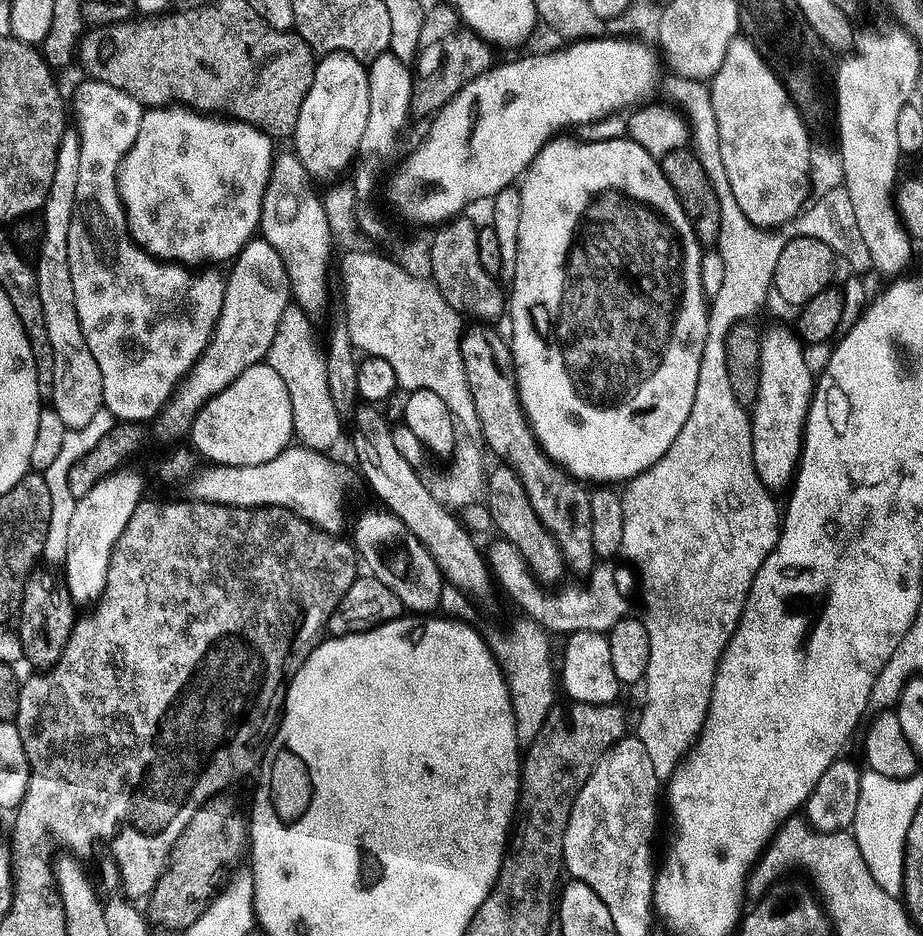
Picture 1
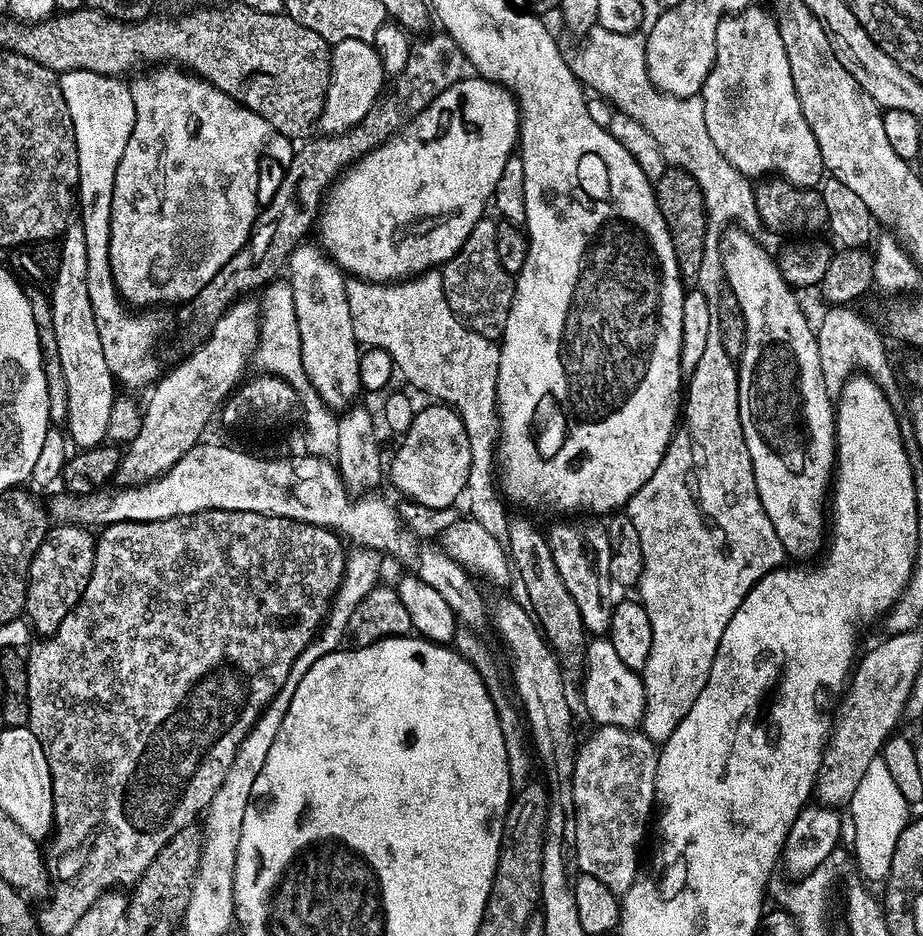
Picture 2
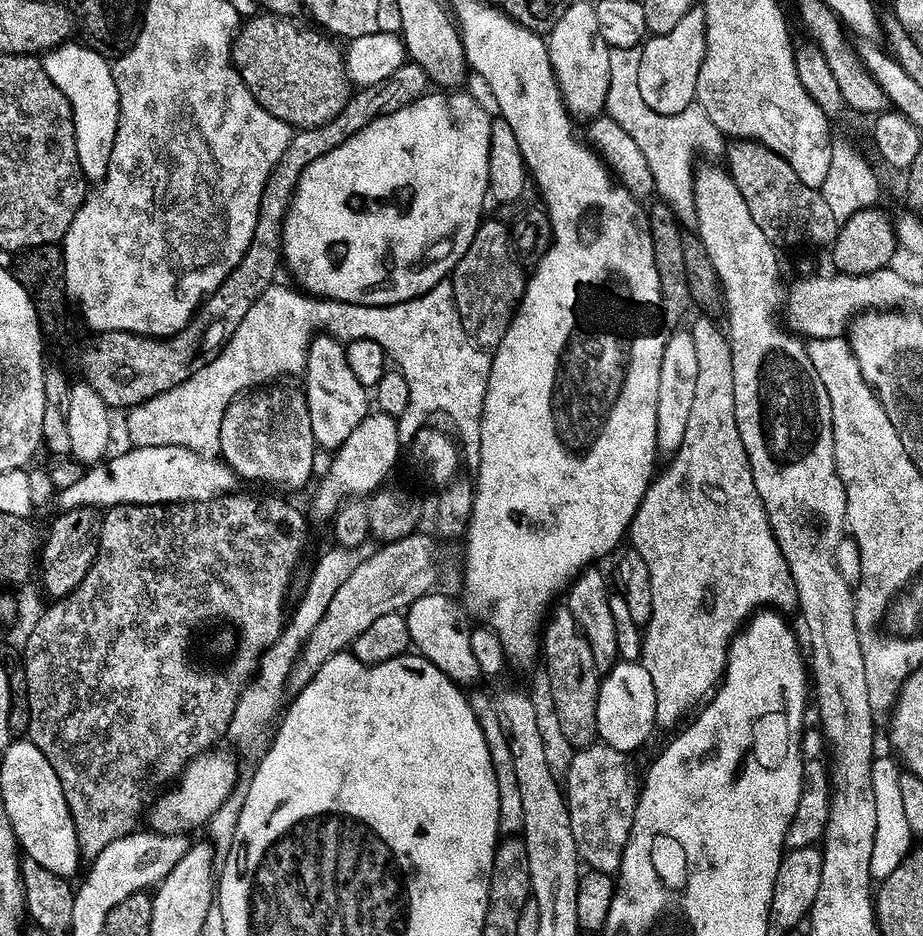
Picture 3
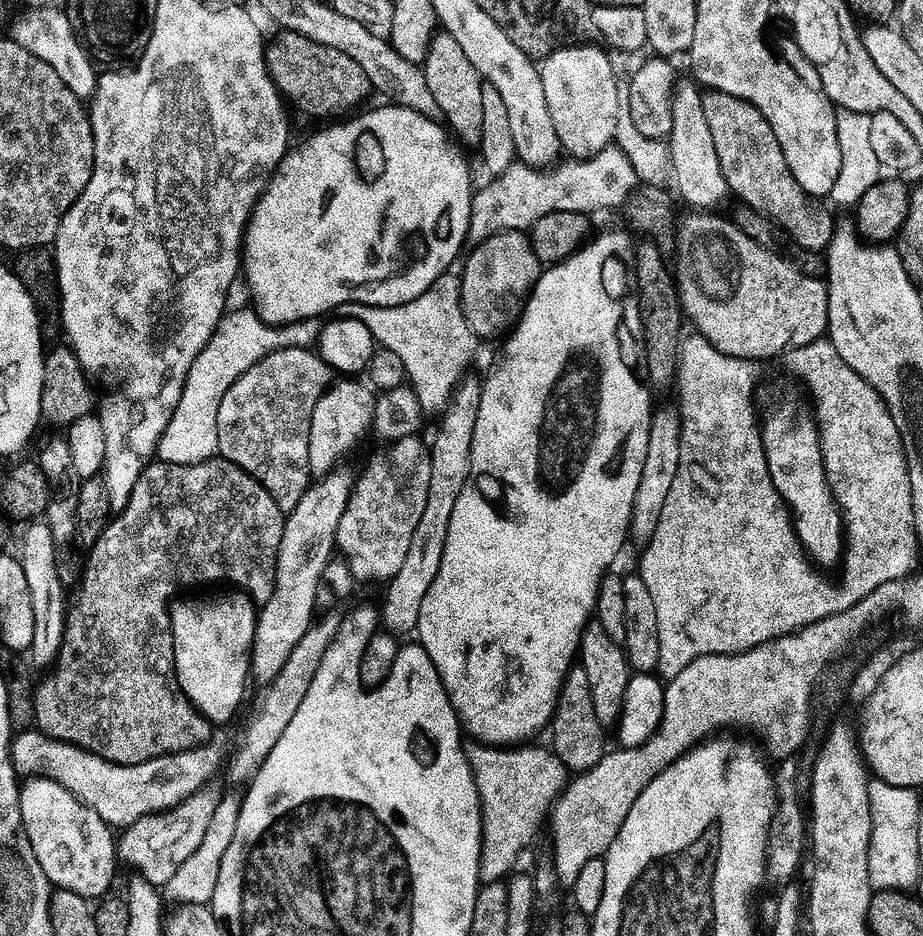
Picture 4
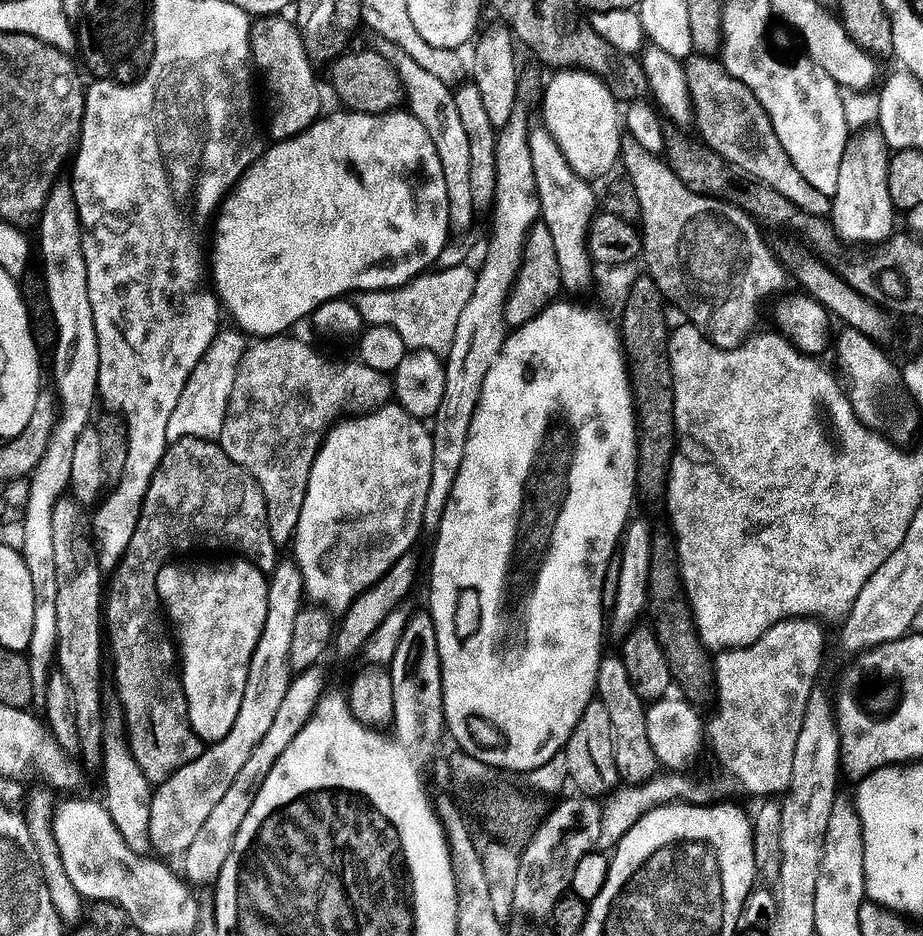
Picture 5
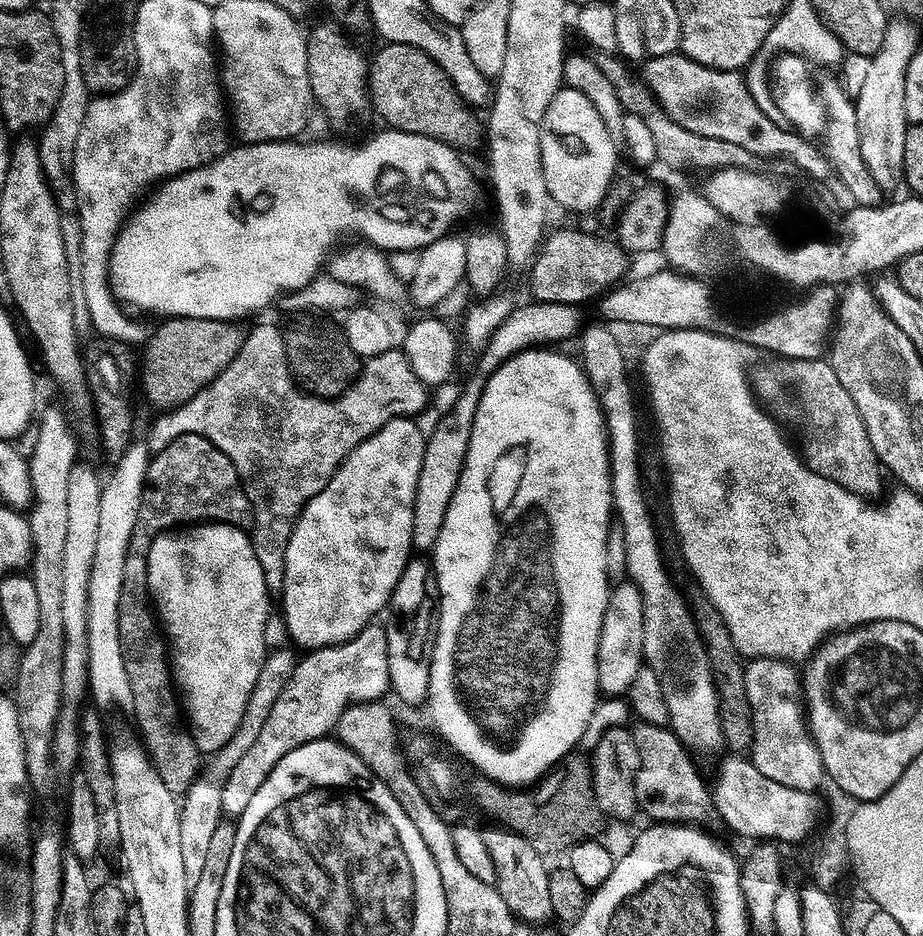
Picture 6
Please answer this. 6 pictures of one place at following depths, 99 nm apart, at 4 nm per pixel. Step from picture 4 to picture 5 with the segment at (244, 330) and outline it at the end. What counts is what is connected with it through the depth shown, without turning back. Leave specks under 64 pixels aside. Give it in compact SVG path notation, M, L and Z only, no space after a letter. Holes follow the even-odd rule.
M222 330L216 335L210 350L206 350L194 374L190 374L186 382L186 390L182 390L182 398L178 398L178 406L174 406L174 414L170 414L170 426L166 430L169 444L178 442L182 438L219 441L231 391L234 390L235 379L238 378L239 368L250 345L245 333L239 330L231 331Z

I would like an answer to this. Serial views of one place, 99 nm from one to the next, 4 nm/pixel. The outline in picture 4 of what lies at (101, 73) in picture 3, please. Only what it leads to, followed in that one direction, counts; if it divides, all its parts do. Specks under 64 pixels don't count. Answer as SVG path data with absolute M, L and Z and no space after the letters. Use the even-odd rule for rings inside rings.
M31 7L26 10L19 22L16 21L11 25L10 38L23 49L30 51L35 57L41 58L48 66L54 66L54 71L60 75L62 82L66 82L66 86L70 86L70 90L74 90L74 94L79 100L88 102L98 92L98 68L85 51L83 44L80 42L76 34L75 28L72 26L71 17L60 8L54 7Z

